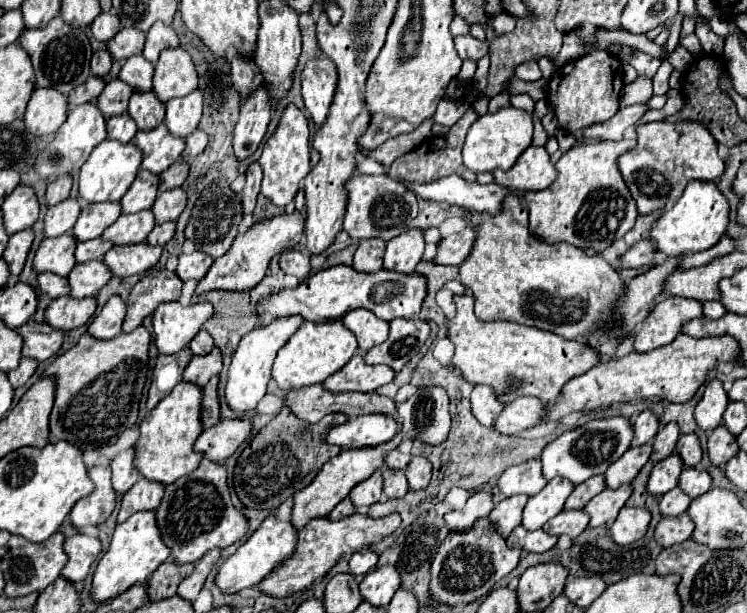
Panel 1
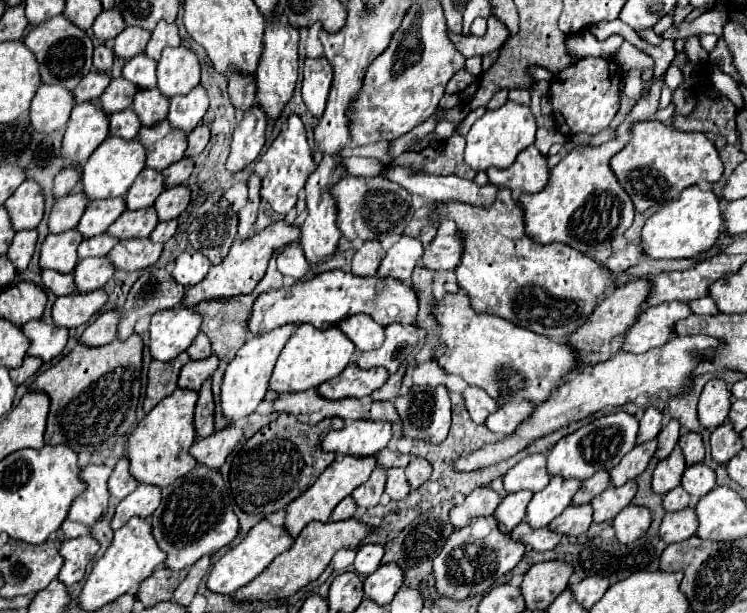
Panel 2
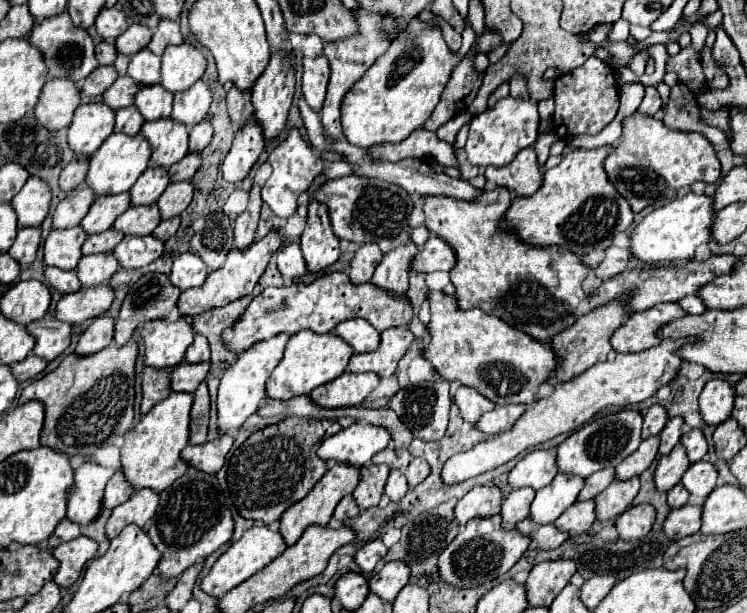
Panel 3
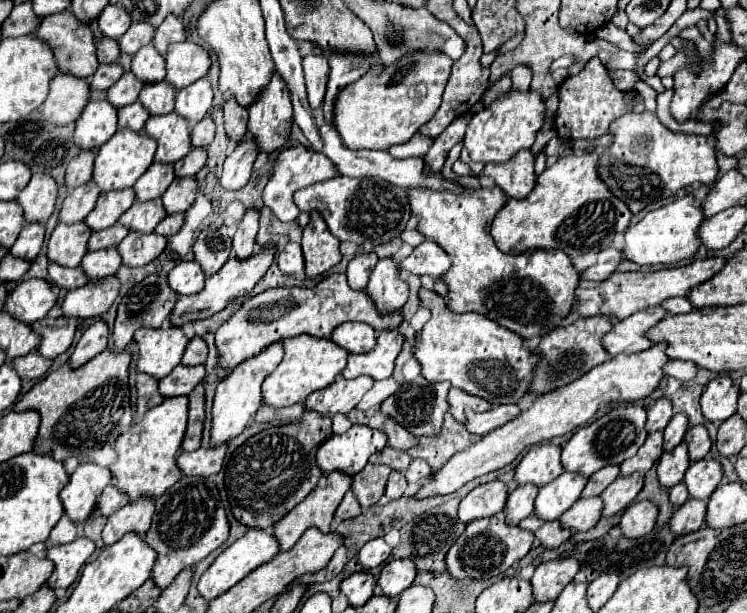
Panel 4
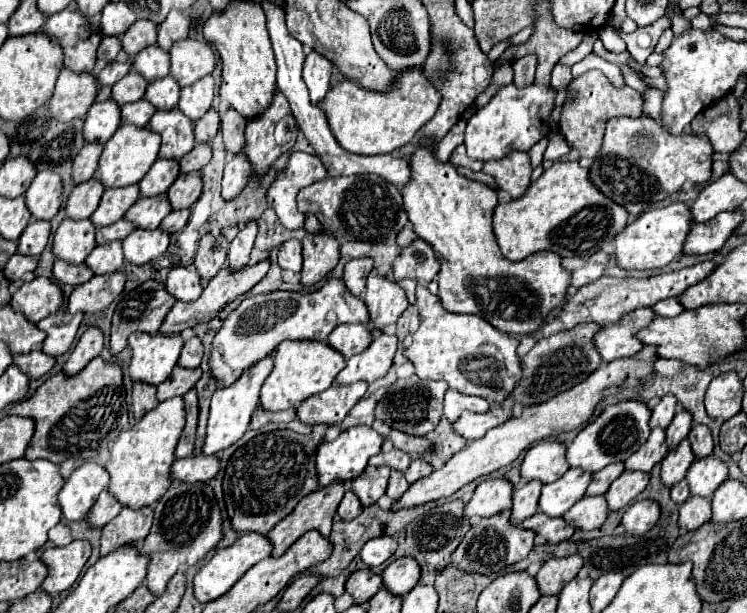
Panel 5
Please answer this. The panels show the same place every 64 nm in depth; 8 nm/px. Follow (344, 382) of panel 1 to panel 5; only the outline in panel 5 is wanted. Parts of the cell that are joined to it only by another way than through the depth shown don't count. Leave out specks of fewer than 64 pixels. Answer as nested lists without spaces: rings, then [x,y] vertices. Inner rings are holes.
[[[360,380],[354,384],[338,384],[334,382],[328,390],[310,396],[304,404],[298,406],[298,418],[312,424],[338,424],[352,410],[352,406],[366,394],[368,382]]]

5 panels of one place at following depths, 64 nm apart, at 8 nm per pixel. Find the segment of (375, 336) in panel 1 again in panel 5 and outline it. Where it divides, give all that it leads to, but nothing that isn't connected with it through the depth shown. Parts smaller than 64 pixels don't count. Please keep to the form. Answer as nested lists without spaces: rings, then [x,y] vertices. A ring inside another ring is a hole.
[[[340,324],[340,328],[332,330],[328,336],[328,344],[338,350],[344,358],[364,352],[372,344],[374,336],[368,324]]]

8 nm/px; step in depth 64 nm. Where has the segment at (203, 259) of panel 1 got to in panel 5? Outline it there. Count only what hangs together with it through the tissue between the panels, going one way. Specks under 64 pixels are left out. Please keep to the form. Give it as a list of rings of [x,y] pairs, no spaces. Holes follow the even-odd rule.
[[[176,266],[168,274],[166,288],[178,300],[196,300],[202,294],[200,274],[196,274],[194,266]]]

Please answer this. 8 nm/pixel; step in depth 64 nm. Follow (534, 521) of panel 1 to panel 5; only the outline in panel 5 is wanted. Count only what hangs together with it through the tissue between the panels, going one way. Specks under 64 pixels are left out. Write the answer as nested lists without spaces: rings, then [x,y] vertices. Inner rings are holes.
[[[570,468],[556,482],[542,486],[538,510],[552,518],[562,516],[566,510],[570,510],[584,496],[590,480],[592,480],[592,474],[580,472],[580,468]]]

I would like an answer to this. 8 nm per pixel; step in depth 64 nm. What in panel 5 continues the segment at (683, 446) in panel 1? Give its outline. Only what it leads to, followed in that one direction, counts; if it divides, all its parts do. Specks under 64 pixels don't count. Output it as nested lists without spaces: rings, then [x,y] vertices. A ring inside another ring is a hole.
[[[694,426],[688,434],[688,440],[690,440],[690,446],[692,446],[692,452],[696,458],[704,458],[712,452],[714,448],[714,442],[712,442],[712,432],[708,426]]]

